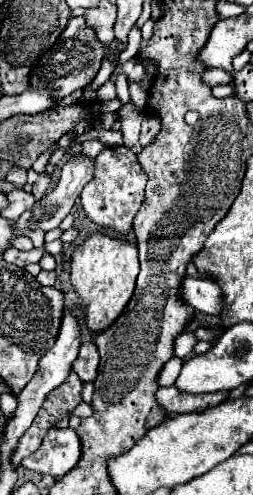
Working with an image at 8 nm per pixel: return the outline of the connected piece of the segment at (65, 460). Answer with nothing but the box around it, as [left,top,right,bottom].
[23,429,81,479]

